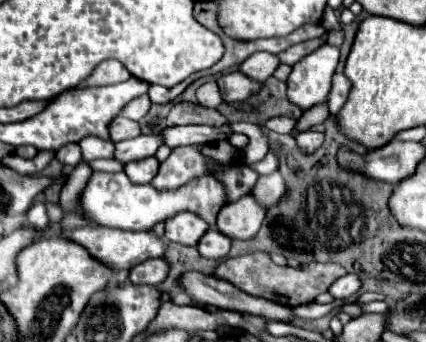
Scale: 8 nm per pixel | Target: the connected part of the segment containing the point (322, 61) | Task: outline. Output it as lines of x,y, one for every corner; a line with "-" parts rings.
324,44
316,52
294,64
288,76
288,100
296,104
302,112
316,104
324,104
330,92
330,80
338,66
340,50
336,46

